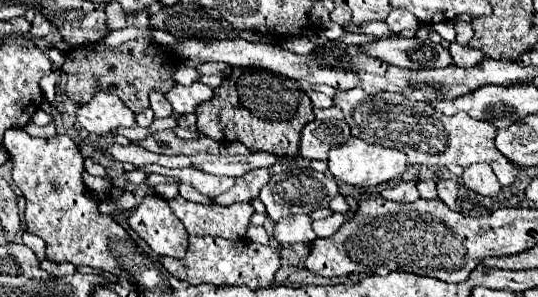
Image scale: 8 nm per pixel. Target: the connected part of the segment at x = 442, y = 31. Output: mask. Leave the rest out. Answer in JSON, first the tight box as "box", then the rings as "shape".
{"box":[433,21,456,42],"shape":[[[443,21],[433,25],[433,28],[444,40],[454,42],[456,37],[456,31],[452,21]]]}

